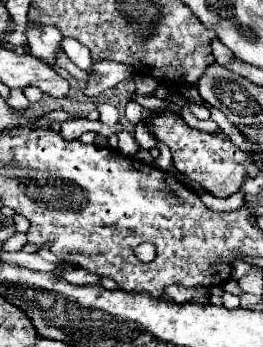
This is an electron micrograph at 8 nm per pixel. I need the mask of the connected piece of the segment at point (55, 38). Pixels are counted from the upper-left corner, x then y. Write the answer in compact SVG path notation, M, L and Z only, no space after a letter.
M27 25L27 39L29 39L29 53L35 55L39 61L55 67L57 53L61 51L61 35L59 29L51 25Z

